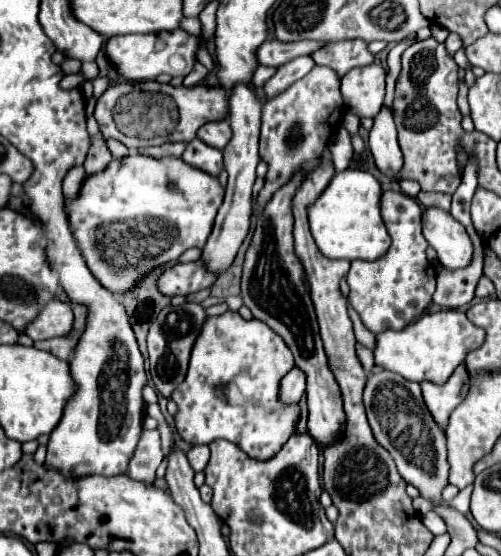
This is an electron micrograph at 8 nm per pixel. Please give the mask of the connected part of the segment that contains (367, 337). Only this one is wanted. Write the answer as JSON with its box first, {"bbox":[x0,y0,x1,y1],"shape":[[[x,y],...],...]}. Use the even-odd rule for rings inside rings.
{"bbox":[348,304,375,351],"shape":[[[350,304],[348,305],[348,313],[353,323],[356,341],[373,351],[375,348],[375,335],[364,327],[359,315],[352,309]]]}

